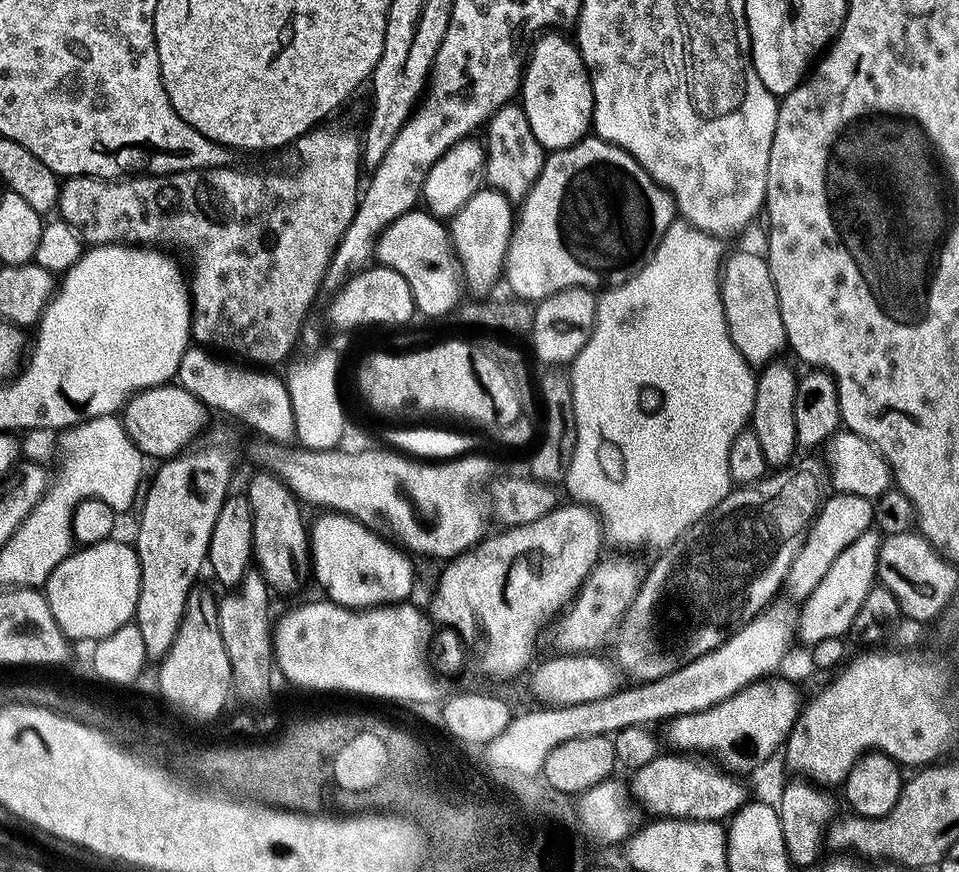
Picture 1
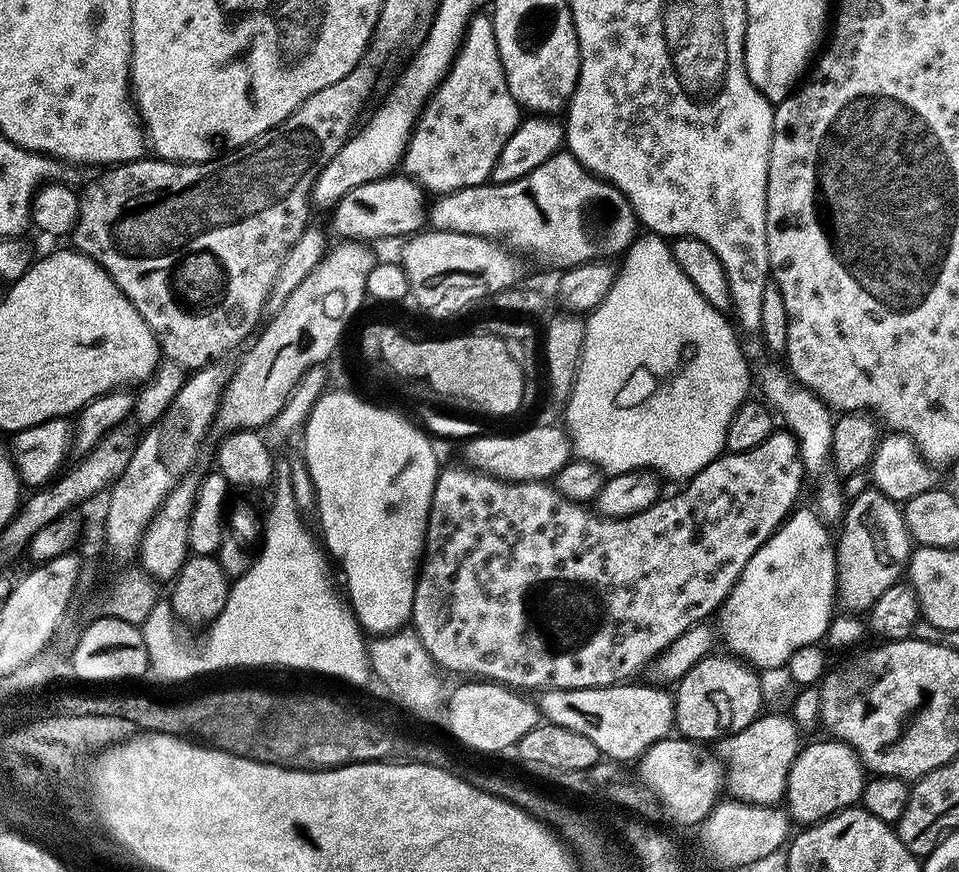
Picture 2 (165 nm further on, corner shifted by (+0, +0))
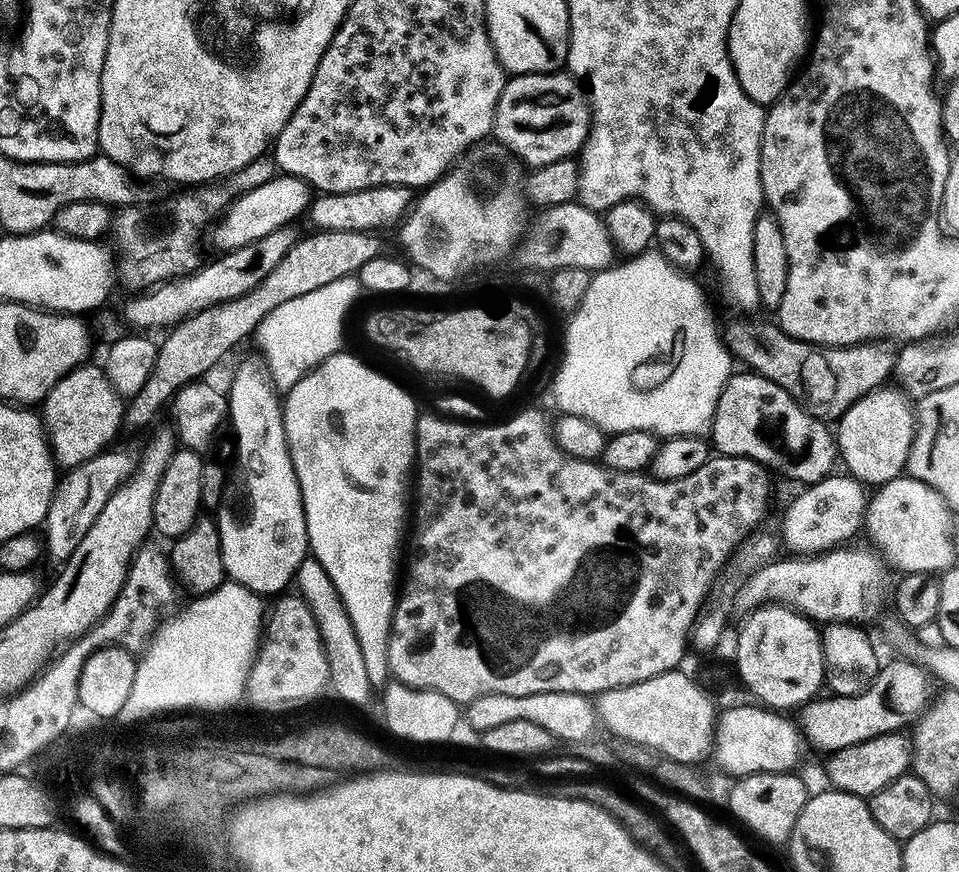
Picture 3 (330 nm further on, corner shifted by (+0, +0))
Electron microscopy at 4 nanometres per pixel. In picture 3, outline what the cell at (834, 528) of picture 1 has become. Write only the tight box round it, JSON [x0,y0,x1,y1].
[834,387,915,488]

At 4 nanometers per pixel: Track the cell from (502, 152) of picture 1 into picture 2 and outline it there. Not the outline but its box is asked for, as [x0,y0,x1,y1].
[402,14,522,194]

